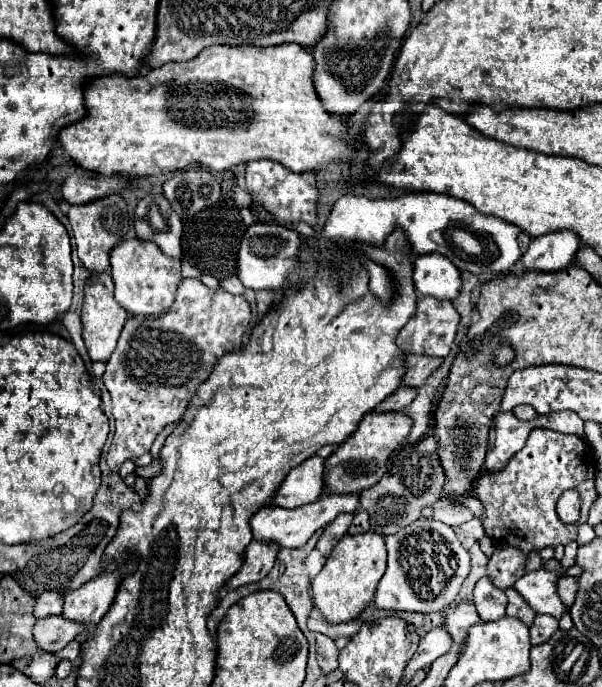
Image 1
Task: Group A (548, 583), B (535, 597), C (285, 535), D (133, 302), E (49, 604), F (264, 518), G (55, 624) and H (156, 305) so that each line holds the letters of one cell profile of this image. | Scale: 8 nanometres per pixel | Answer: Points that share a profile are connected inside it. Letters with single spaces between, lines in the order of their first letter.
A B
C F
D H
E
G

